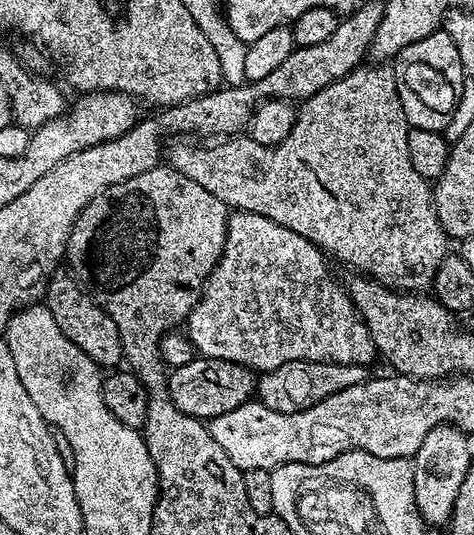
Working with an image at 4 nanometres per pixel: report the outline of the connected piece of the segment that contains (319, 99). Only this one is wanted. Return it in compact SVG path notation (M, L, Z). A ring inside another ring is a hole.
M387 65L367 66L356 67L344 79L339 79L333 85L321 89L321 93L313 93L313 97L302 100L289 137L276 147L257 145L257 141L253 141L249 137L227 137L222 141L212 142L215 143L212 147L194 147L191 144L194 142L179 141L176 142L179 144L172 151L170 148L169 163L176 171L185 173L185 177L189 177L189 181L197 181L197 185L201 185L201 189L213 193L213 197L217 197L217 201L221 201L227 208L257 213L261 217L270 217L273 221L277 221L277 225L281 225L285 229L293 229L293 233L305 237L310 243L316 243L332 260L340 259L345 266L352 267L355 273L368 279L376 279L378 283L391 288L392 291L423 293L426 292L426 287L428 290L434 284L437 269L443 258L449 253L449 247L447 247L449 237L439 224L432 184L424 179L421 173L417 173L409 155L409 137L407 136L409 124L405 117L405 109L401 105L399 82L395 80L395 71L387 68L390 67Z

